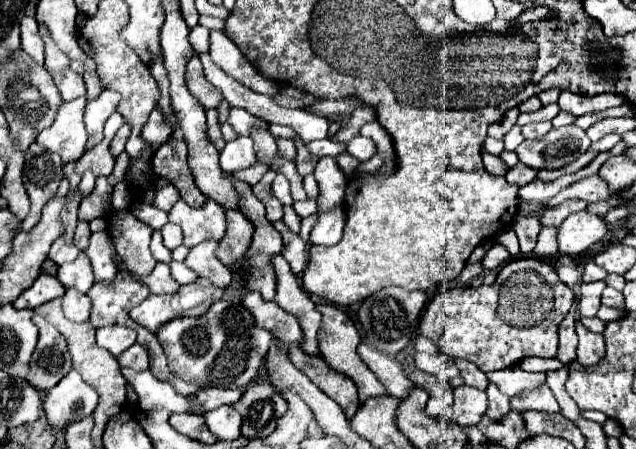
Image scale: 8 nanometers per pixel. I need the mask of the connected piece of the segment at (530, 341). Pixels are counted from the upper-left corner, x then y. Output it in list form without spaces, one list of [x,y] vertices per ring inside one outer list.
[[[518,257],[504,265],[492,285],[452,287],[440,291],[428,305],[420,333],[438,343],[440,351],[452,359],[462,357],[476,363],[484,373],[520,363],[524,357],[554,357],[558,347],[558,325],[574,303],[574,293],[558,279],[556,269],[542,257]]]

